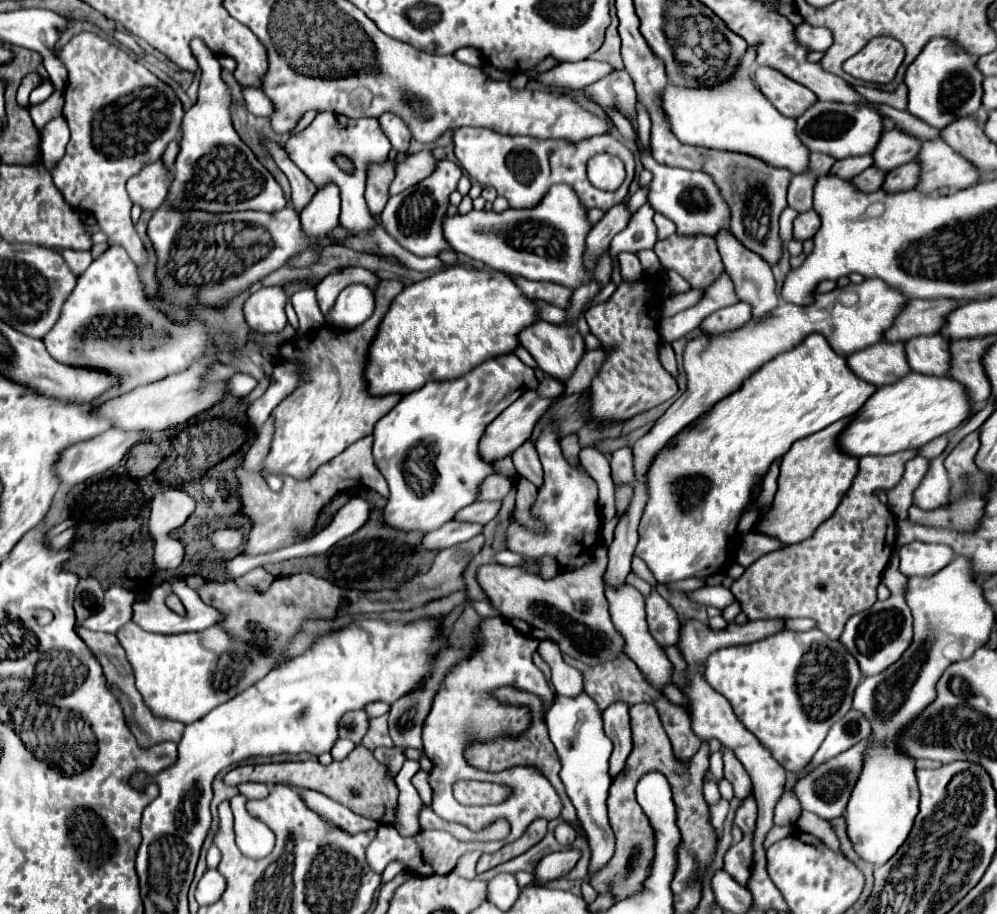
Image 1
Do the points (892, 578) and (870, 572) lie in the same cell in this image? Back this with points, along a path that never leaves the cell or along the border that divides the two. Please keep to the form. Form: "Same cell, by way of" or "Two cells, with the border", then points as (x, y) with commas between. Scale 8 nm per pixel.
Two cells, with the border (881, 583), (881, 574), (883, 573), (885, 566), (887, 566), (887, 564), (889, 563), (889, 558), (891, 557), (892, 553), (895, 550), (897, 550)

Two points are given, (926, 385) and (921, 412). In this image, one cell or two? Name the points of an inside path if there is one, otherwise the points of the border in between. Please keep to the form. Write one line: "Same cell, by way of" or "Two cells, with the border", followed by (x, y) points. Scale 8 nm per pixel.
Same cell, by way of (915, 414)

